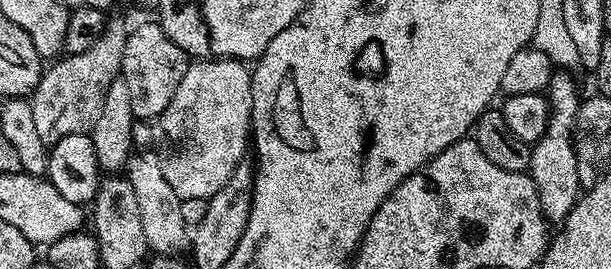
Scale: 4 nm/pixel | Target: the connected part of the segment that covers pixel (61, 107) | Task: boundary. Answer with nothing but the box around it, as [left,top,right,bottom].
[30,28,128,148]

